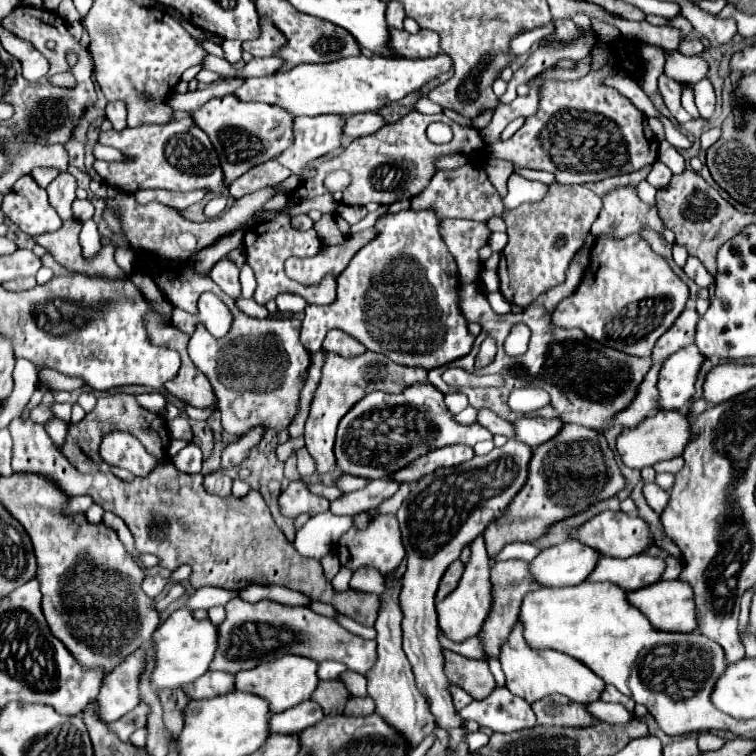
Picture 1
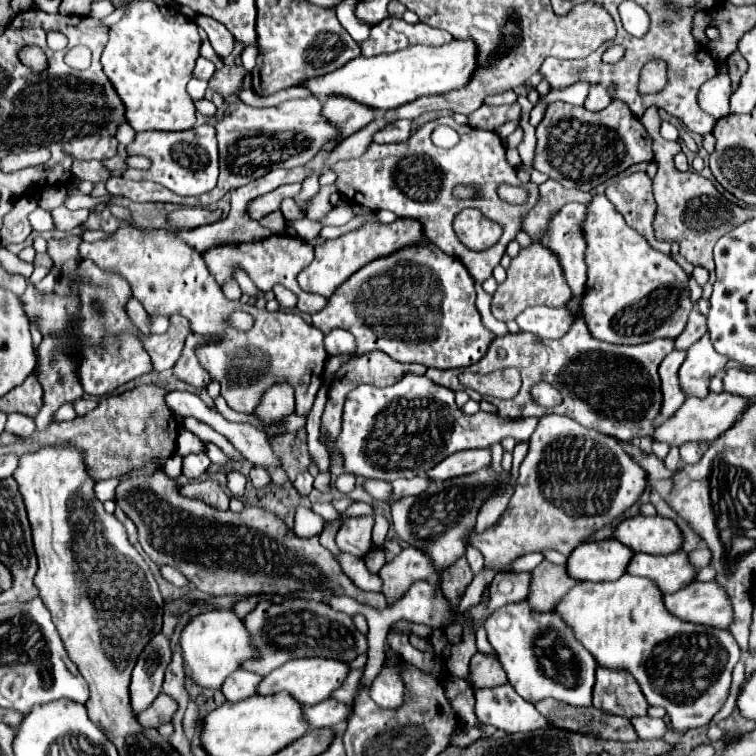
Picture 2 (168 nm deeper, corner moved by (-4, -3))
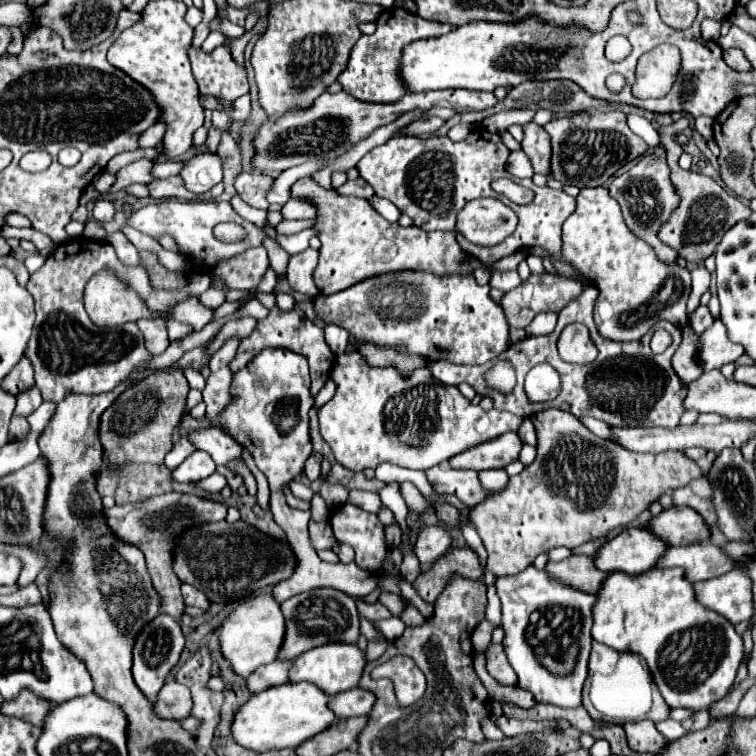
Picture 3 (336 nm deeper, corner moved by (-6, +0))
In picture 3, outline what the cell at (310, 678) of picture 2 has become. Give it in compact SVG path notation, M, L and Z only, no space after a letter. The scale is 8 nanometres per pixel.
M327 643L323 647L315 647L315 649L305 651L303 655L299 655L295 659L293 667L291 667L289 681L291 683L311 681L319 689L323 689L327 695L335 695L335 693L357 687L365 665L367 665L365 651L361 651L357 645L351 645L351 643Z

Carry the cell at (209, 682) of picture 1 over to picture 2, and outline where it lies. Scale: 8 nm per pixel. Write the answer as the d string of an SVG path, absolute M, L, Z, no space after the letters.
M237 670L237 674L231 674L221 684L221 692L229 702L239 702L239 700L255 694L259 680L261 680L259 674L253 674L253 672L247 672L247 670Z

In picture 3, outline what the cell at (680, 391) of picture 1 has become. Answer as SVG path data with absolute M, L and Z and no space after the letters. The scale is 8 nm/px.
M715 321L711 329L707 329L701 335L699 341L699 359L703 363L703 369L719 369L725 363L735 363L743 355L743 347L737 343L731 343L727 339L727 329L723 327L723 321Z

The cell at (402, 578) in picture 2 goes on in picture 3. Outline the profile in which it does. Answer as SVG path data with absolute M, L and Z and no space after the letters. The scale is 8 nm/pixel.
M443 523L437 525L427 525L419 533L415 553L421 563L431 563L437 557L441 557L449 547L451 547L451 533Z

